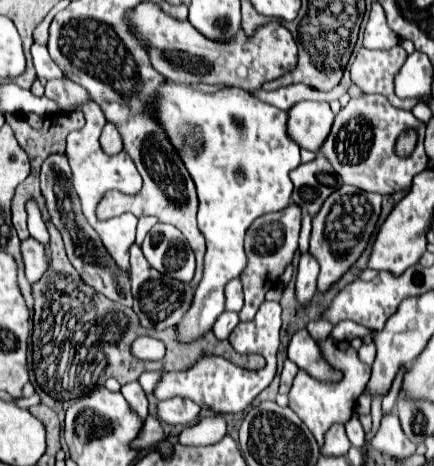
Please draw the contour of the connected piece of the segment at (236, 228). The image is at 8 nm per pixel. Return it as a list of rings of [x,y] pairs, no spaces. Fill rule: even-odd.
[[[167,82],[151,100],[153,116],[175,144],[199,196],[197,222],[205,236],[205,268],[193,304],[175,326],[175,340],[189,344],[205,336],[225,308],[225,284],[245,268],[243,238],[251,222],[267,212],[283,210],[293,192],[289,172],[301,164],[299,146],[285,134],[285,112],[257,100],[241,88],[201,92]]]

